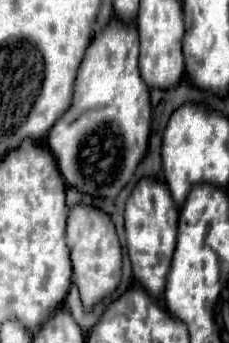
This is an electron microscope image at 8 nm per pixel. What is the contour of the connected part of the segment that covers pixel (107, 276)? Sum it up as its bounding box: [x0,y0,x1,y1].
[67,206,121,310]

